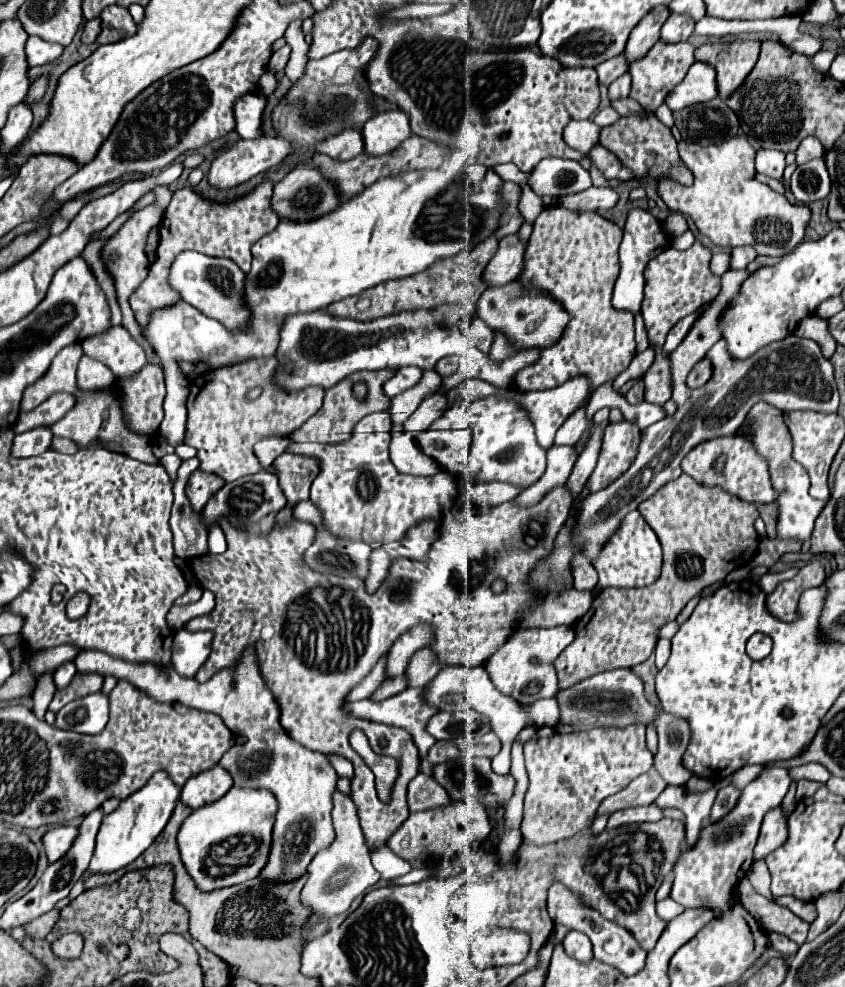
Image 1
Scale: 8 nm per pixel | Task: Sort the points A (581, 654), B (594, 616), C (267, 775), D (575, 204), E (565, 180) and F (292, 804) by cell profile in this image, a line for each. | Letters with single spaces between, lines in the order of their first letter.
A B
C F
D
E

